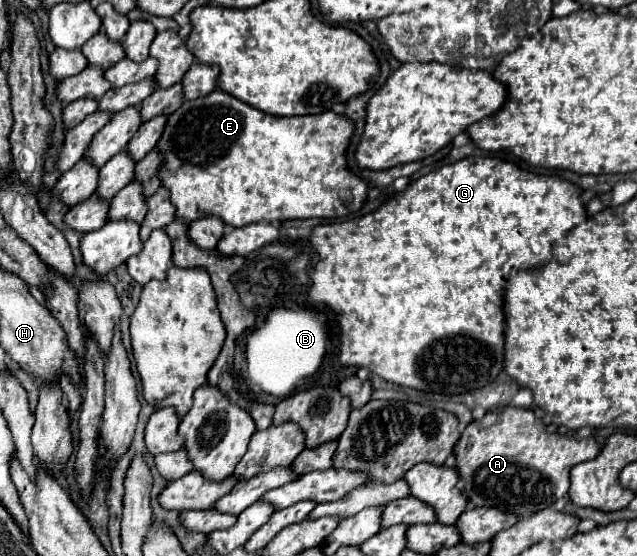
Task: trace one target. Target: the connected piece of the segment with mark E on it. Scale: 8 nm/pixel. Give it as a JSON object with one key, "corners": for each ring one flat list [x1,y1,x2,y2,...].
{"corners":[[216,89,206,97,184,101,180,109,166,117,164,131,156,145,162,155,158,177,162,187,170,191,176,215,184,221,216,215,226,225,242,227,254,221,346,217,362,207,368,191,366,181,352,175,346,167,344,153,352,131,352,121,332,111,304,117,272,117]]}

